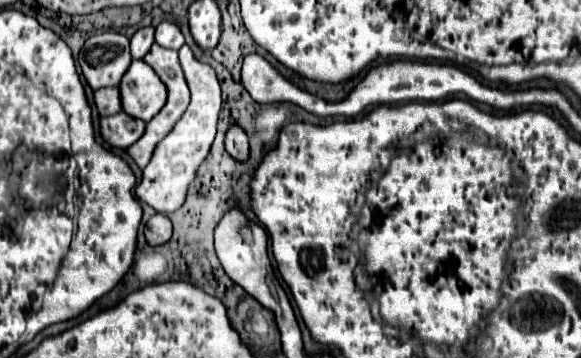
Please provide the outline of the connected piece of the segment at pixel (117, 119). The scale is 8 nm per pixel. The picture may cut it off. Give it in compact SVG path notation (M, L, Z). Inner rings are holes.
M125 112L101 118L101 136L105 142L117 148L129 148L145 132L145 122L137 120Z

